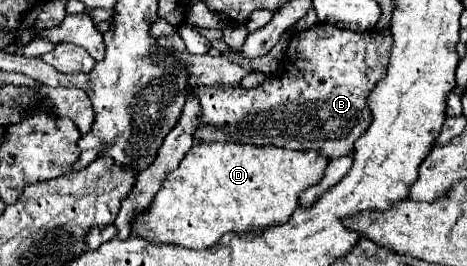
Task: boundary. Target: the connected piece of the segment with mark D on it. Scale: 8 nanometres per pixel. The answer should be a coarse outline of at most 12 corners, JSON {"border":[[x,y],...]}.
{"border":[[199,142],[131,230],[201,250],[285,224],[315,150]]}

